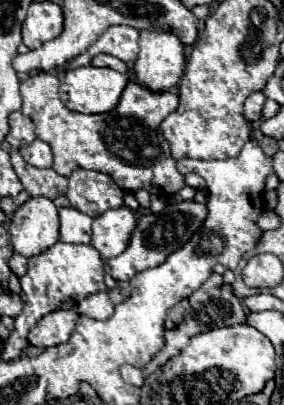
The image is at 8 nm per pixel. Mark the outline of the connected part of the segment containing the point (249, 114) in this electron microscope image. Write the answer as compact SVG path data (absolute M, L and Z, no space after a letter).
M252 93L248 99L246 99L246 103L244 103L244 119L248 121L248 123L252 123L252 121L258 121L260 117L262 117L262 105L264 105L264 101L266 101L266 97L264 97L264 93Z

